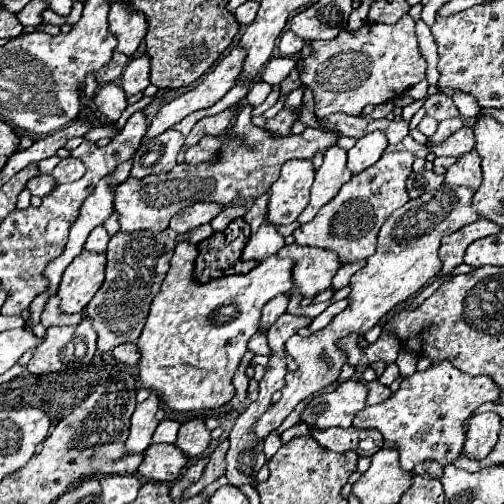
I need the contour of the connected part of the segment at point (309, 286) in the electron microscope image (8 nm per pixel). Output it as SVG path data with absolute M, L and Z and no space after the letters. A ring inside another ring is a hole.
M285 245L279 253L279 257L293 259L293 289L285 295L291 297L299 293L305 297L315 297L321 291L325 291L331 285L331 277L335 275L337 267L341 265L337 255L327 249L317 247L301 247L301 245Z

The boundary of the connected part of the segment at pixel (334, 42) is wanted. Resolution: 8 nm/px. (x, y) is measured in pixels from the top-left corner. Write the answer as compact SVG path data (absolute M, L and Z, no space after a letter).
M403 15L395 25L385 23L365 23L357 31L341 31L331 41L313 41L313 55L303 59L303 73L301 81L313 89L315 95L315 115L319 119L325 119L331 113L347 113L347 115L359 115L365 105L379 105L385 101L391 101L405 93L409 87L425 79L425 59L419 53L417 47L417 35L415 35L415 21L411 15Z

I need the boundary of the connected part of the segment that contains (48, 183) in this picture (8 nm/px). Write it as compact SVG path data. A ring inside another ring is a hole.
M37 175L35 179L29 179L29 183L27 183L27 189L39 197L51 193L53 187L55 187L55 179L51 175Z

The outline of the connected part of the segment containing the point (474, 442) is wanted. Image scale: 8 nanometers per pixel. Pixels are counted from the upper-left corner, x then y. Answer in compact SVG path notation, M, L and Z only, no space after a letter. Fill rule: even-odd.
M479 413L469 421L465 455L473 461L481 461L489 455L489 451L497 443L497 435L501 429L501 417L497 413Z

